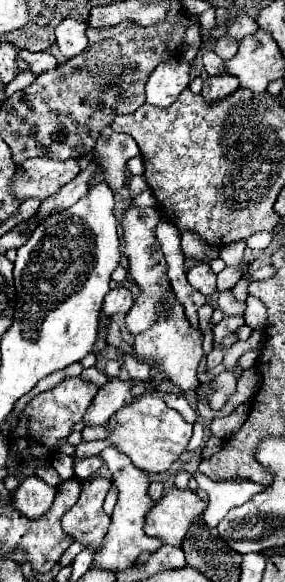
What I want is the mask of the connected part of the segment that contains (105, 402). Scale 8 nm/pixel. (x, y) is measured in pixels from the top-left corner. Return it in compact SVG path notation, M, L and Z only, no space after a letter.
M122 380L108 382L104 388L98 390L94 400L90 402L82 422L86 426L104 424L110 418L110 414L114 414L120 406L130 404L134 400L134 396L130 394L130 386L132 386L132 382L122 382Z

